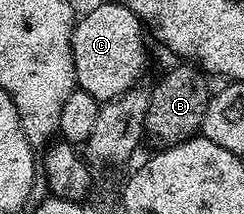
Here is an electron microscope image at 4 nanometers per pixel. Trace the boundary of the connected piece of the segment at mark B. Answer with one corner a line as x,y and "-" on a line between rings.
181,61
176,65
178,67
171,68
149,91
145,130
150,136
154,135
161,145
182,143
194,138
201,130
211,98
210,80
206,72
188,61

